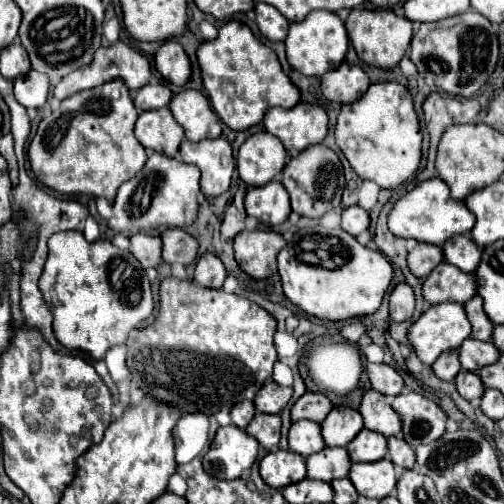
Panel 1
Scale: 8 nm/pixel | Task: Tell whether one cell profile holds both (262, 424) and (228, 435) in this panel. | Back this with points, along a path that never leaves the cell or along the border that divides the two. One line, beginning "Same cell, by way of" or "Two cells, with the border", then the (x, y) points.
Two cells, with the border (233, 423), (235, 426), (244, 429), (248, 435), (256, 438), (260, 447)

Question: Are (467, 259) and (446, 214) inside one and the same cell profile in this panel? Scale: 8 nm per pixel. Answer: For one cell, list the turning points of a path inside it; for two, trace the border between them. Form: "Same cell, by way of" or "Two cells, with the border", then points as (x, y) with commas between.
Two cells, with the border (442, 247), (443, 244), (447, 240), (449, 240), (449, 238), (452, 238), (457, 234), (470, 235)

